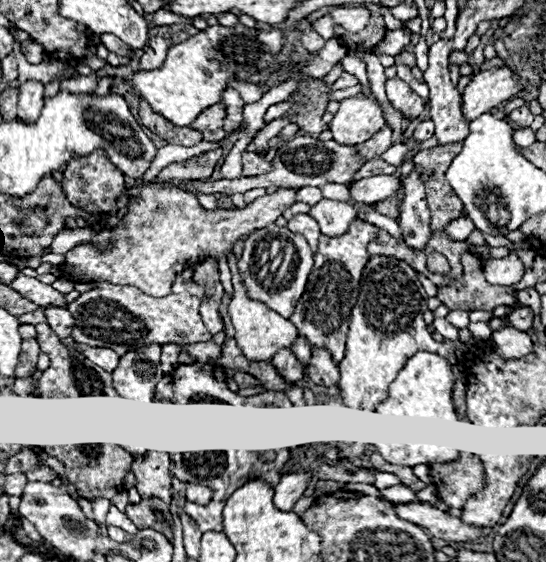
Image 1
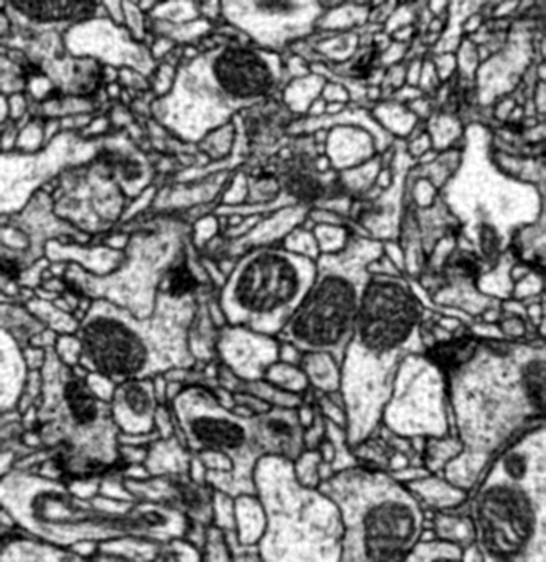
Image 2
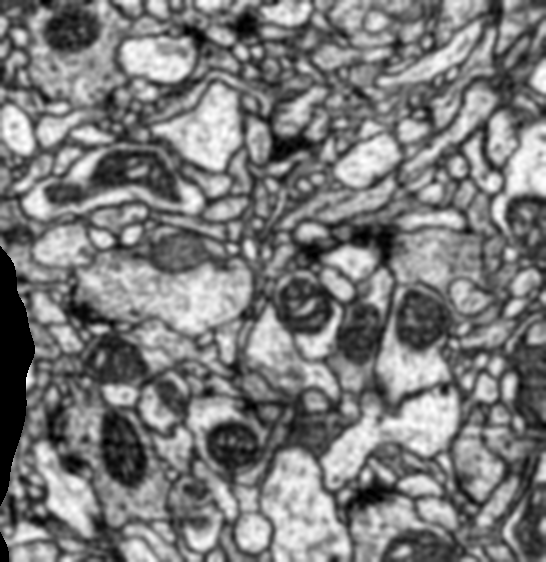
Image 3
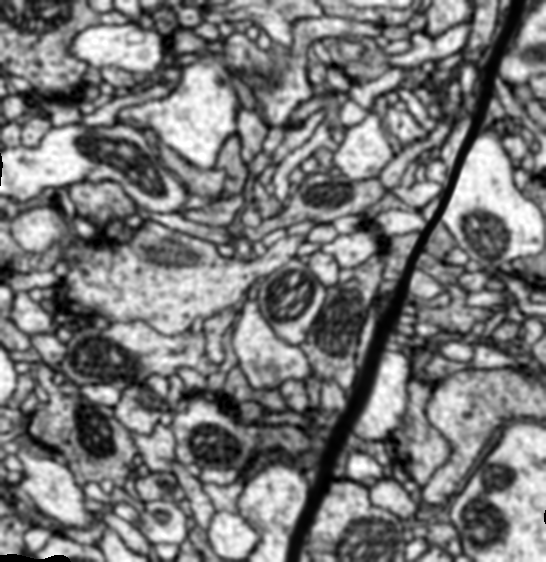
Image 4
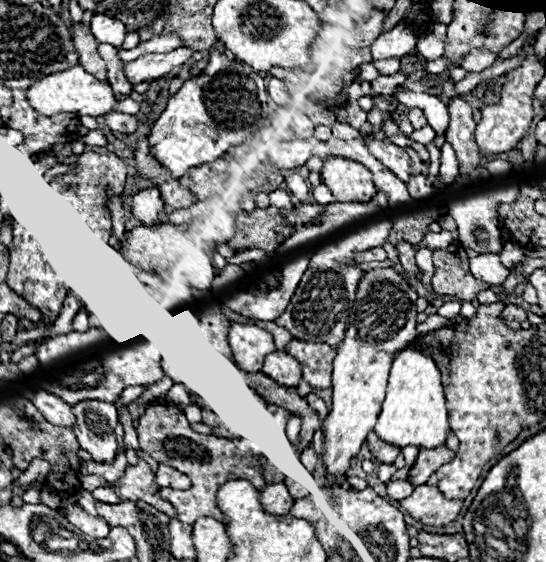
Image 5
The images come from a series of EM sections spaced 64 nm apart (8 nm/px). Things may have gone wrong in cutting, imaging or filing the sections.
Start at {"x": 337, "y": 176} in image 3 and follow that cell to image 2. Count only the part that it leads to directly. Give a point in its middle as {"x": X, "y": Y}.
{"x": 348, "y": 148}

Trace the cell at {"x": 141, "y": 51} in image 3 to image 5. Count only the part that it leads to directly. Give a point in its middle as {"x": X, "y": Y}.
{"x": 73, "y": 91}

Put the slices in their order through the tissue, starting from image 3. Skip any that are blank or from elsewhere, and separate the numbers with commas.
3, 4, 1, 2, 5

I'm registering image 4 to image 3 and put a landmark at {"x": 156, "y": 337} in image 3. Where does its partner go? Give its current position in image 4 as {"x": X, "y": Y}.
{"x": 141, "y": 338}

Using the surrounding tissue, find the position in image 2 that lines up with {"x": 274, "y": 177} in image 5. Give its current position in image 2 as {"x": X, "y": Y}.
{"x": 282, "y": 149}

